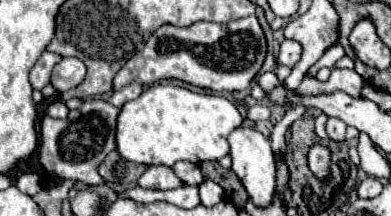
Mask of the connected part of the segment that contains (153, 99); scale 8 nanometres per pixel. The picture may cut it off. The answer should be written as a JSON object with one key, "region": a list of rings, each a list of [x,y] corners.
{"region":[[[151,85],[137,99],[127,101],[121,107],[121,113],[117,117],[115,143],[121,157],[133,163],[143,163],[143,165],[173,167],[177,161],[191,161],[191,163],[201,163],[207,159],[219,161],[221,157],[229,153],[227,135],[241,123],[243,119],[237,107],[221,95],[201,95],[201,93],[193,93],[185,87],[175,87],[175,85]]]}

